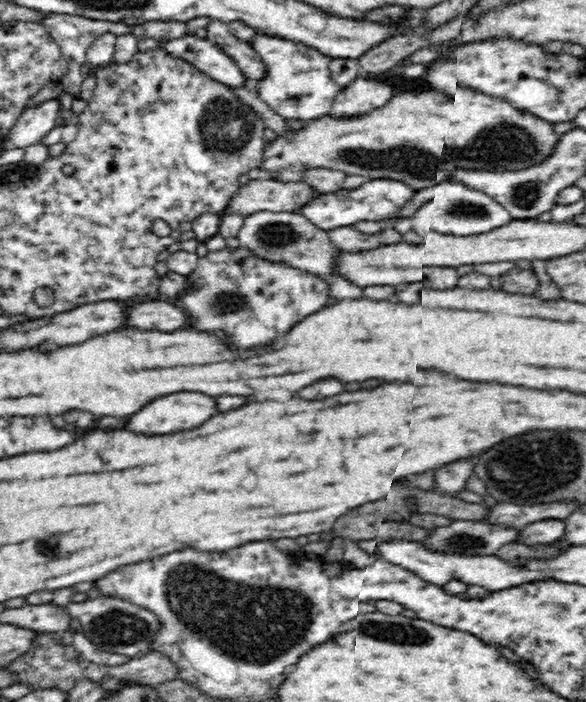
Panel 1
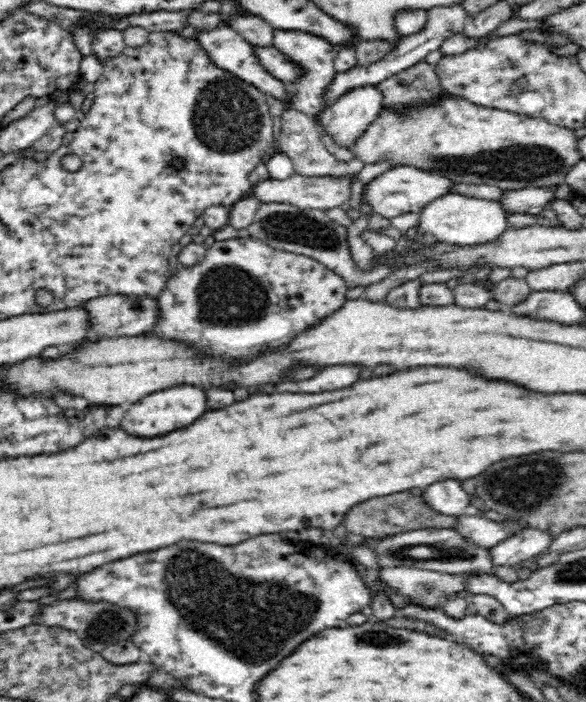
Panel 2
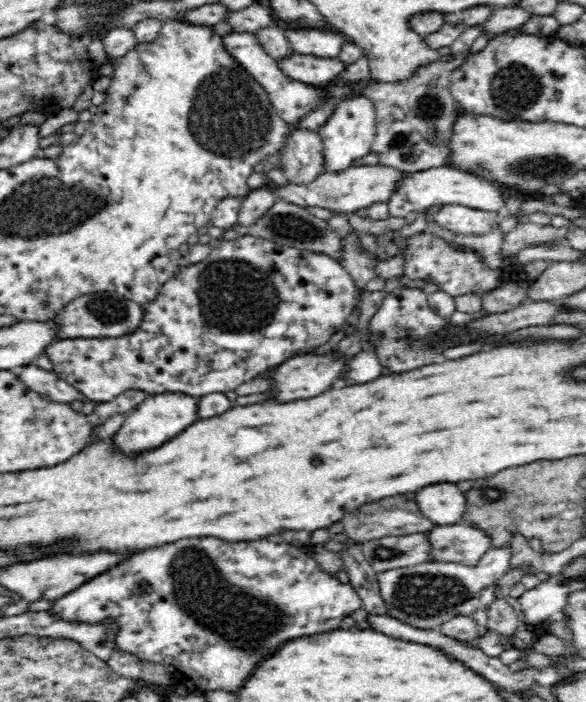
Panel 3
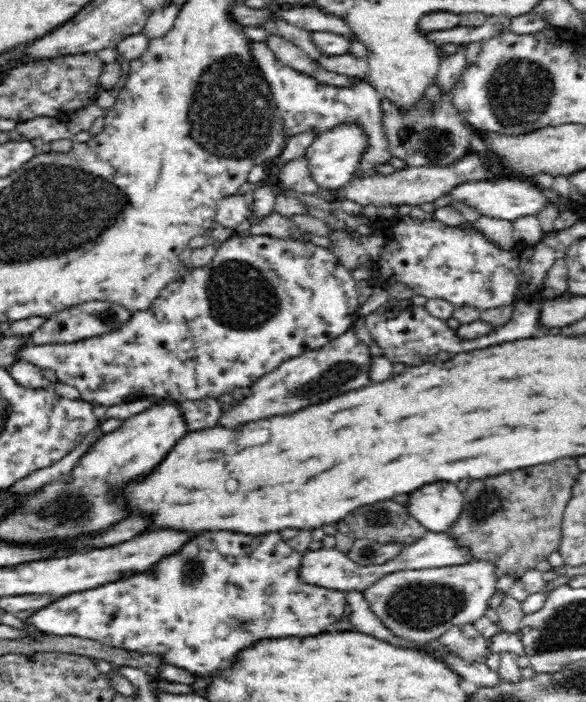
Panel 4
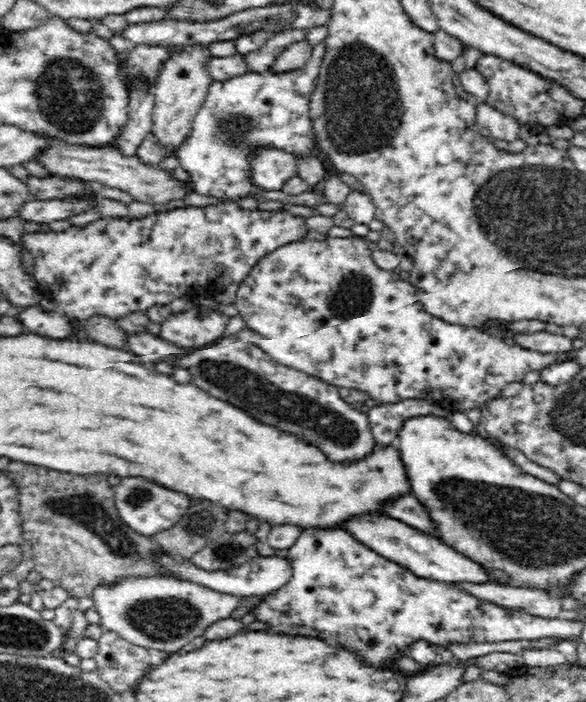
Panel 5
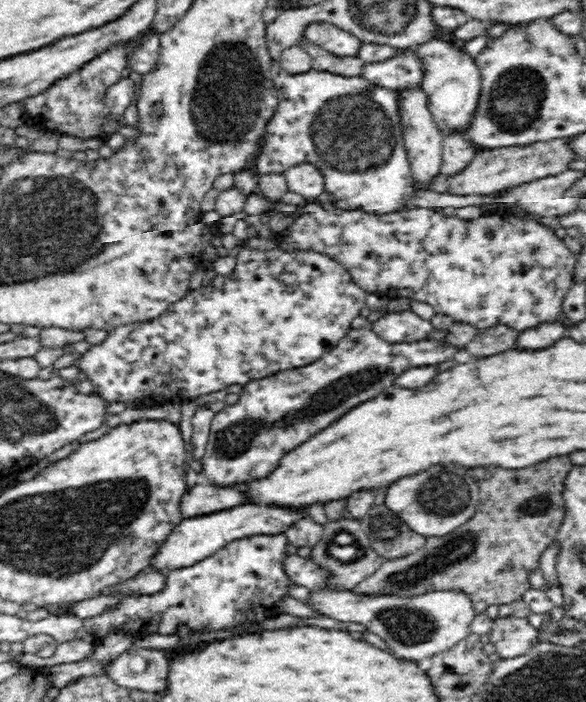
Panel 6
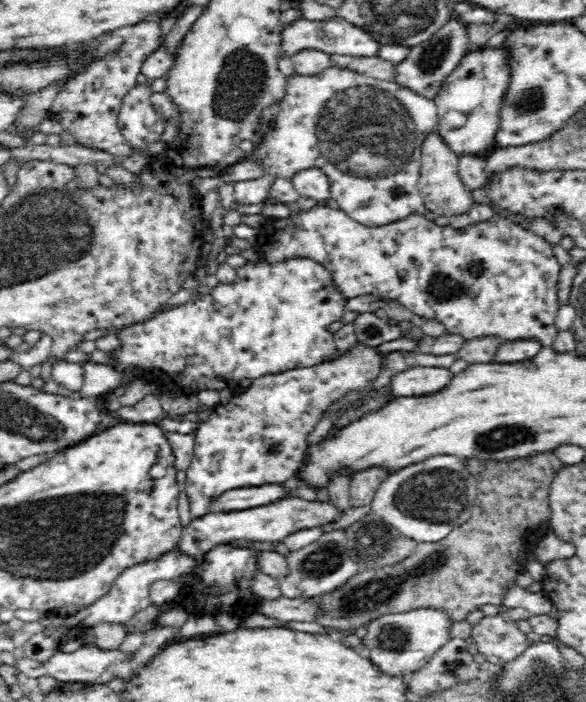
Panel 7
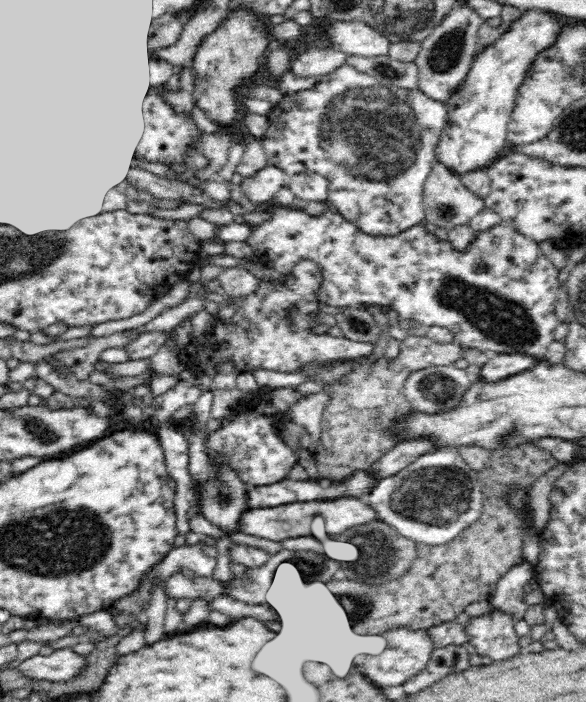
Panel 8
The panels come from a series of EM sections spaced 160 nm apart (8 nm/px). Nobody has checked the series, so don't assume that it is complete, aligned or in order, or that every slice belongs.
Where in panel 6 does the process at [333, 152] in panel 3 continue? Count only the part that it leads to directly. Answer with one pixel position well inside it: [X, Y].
[305, 180]

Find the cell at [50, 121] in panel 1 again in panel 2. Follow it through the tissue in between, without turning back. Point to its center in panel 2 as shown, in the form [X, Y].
[20, 136]

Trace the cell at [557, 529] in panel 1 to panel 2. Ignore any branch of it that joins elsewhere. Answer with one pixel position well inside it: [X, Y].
[527, 543]

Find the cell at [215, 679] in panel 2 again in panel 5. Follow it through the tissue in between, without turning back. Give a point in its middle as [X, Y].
[338, 588]

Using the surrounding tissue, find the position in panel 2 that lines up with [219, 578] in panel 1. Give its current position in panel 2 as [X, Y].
[220, 570]

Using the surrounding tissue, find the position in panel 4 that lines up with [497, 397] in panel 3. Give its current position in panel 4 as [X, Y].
[497, 397]

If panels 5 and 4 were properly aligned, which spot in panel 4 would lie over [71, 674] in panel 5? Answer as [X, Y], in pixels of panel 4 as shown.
[506, 672]

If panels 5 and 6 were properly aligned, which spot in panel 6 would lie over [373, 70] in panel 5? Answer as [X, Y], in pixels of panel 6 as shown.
[211, 73]

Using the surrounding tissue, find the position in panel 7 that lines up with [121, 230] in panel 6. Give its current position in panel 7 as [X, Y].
[130, 229]

